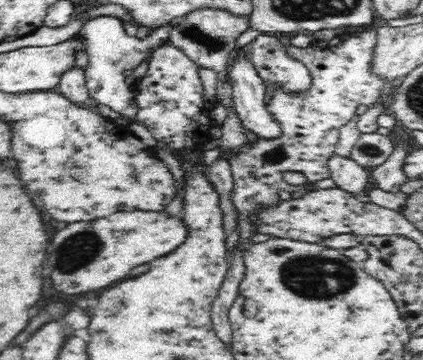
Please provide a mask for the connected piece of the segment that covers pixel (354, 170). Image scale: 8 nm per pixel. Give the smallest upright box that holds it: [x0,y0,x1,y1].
[328,155,370,197]

